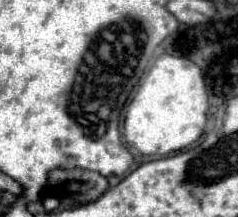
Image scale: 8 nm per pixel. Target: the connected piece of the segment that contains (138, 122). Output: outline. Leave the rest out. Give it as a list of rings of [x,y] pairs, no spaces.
[[[163,53],[127,107],[123,123],[125,143],[143,155],[165,157],[169,153],[181,151],[201,137],[207,121],[207,107],[209,99],[201,69],[187,57]]]

